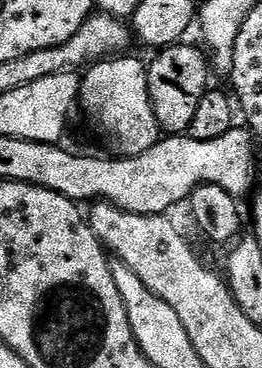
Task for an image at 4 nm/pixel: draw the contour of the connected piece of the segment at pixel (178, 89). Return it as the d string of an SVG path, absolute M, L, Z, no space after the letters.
M179 42L161 49L155 55L158 57L152 62L149 61L146 70L152 108L158 119L159 129L166 134L189 133L196 106L200 106L200 98L204 98L204 94L211 87L212 64L207 53L202 53L200 49L186 43Z

